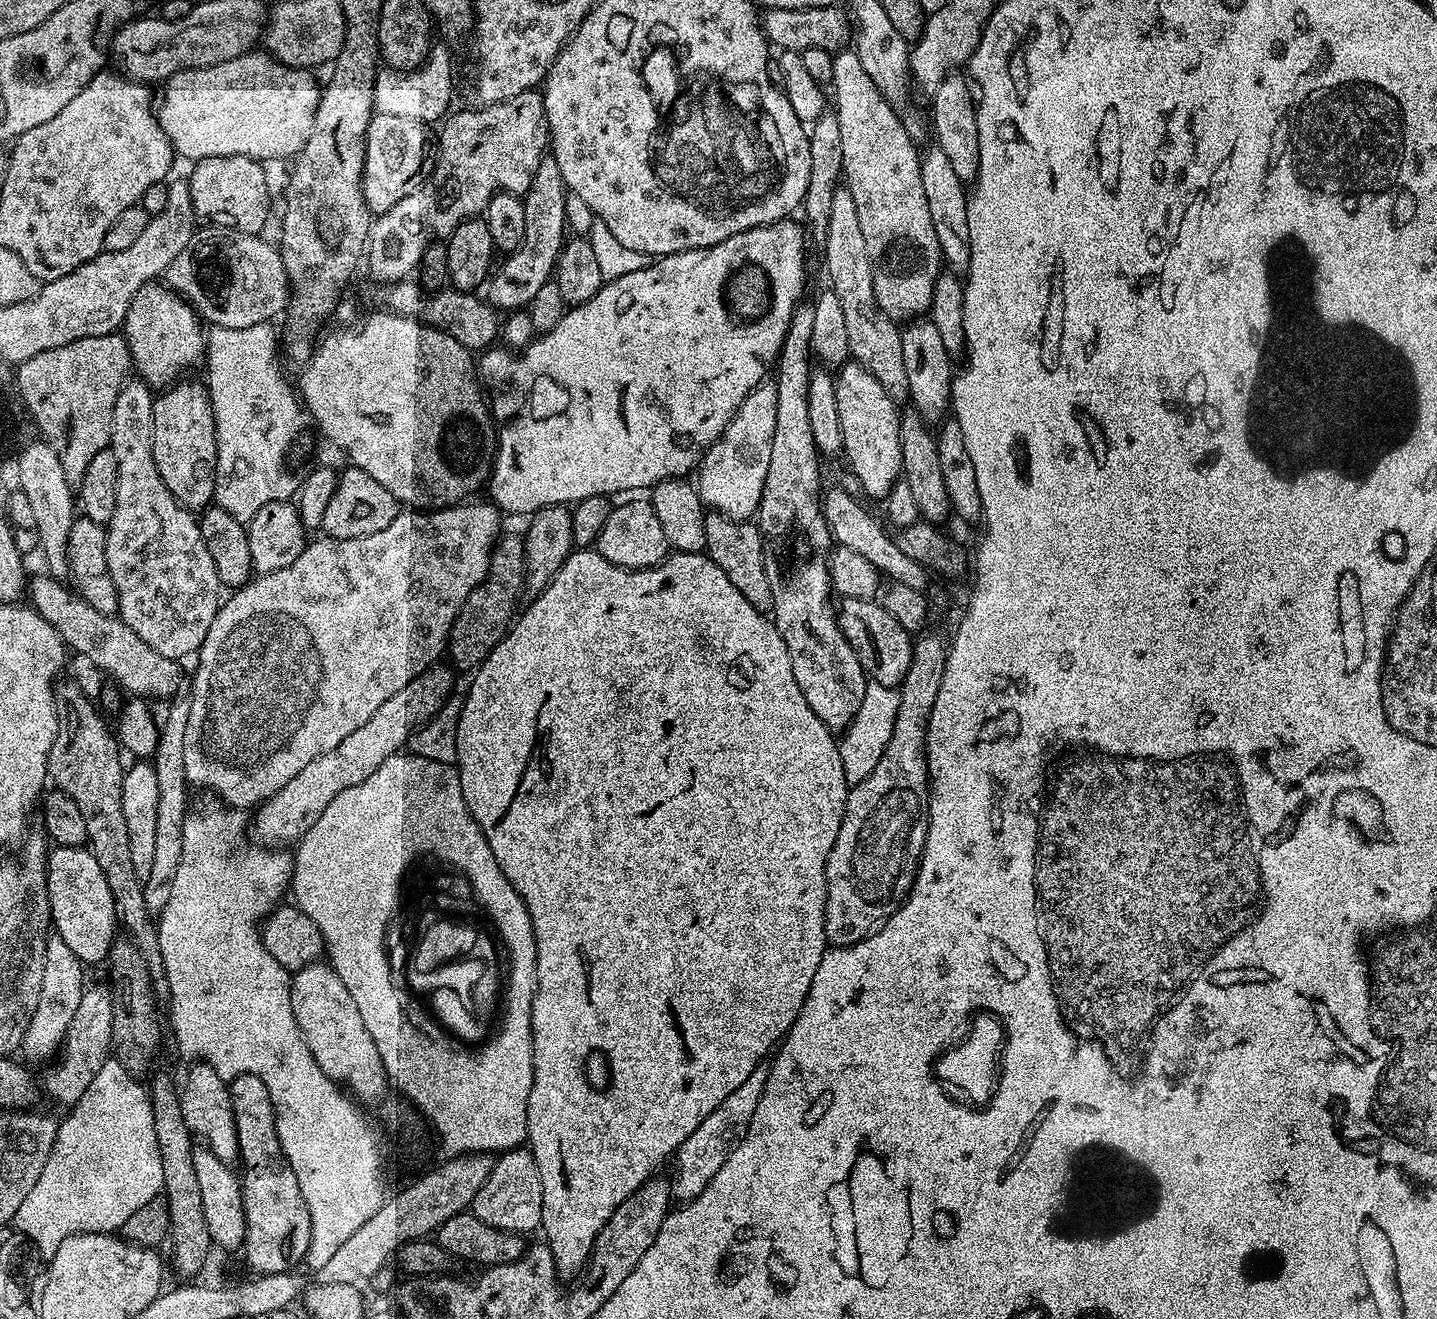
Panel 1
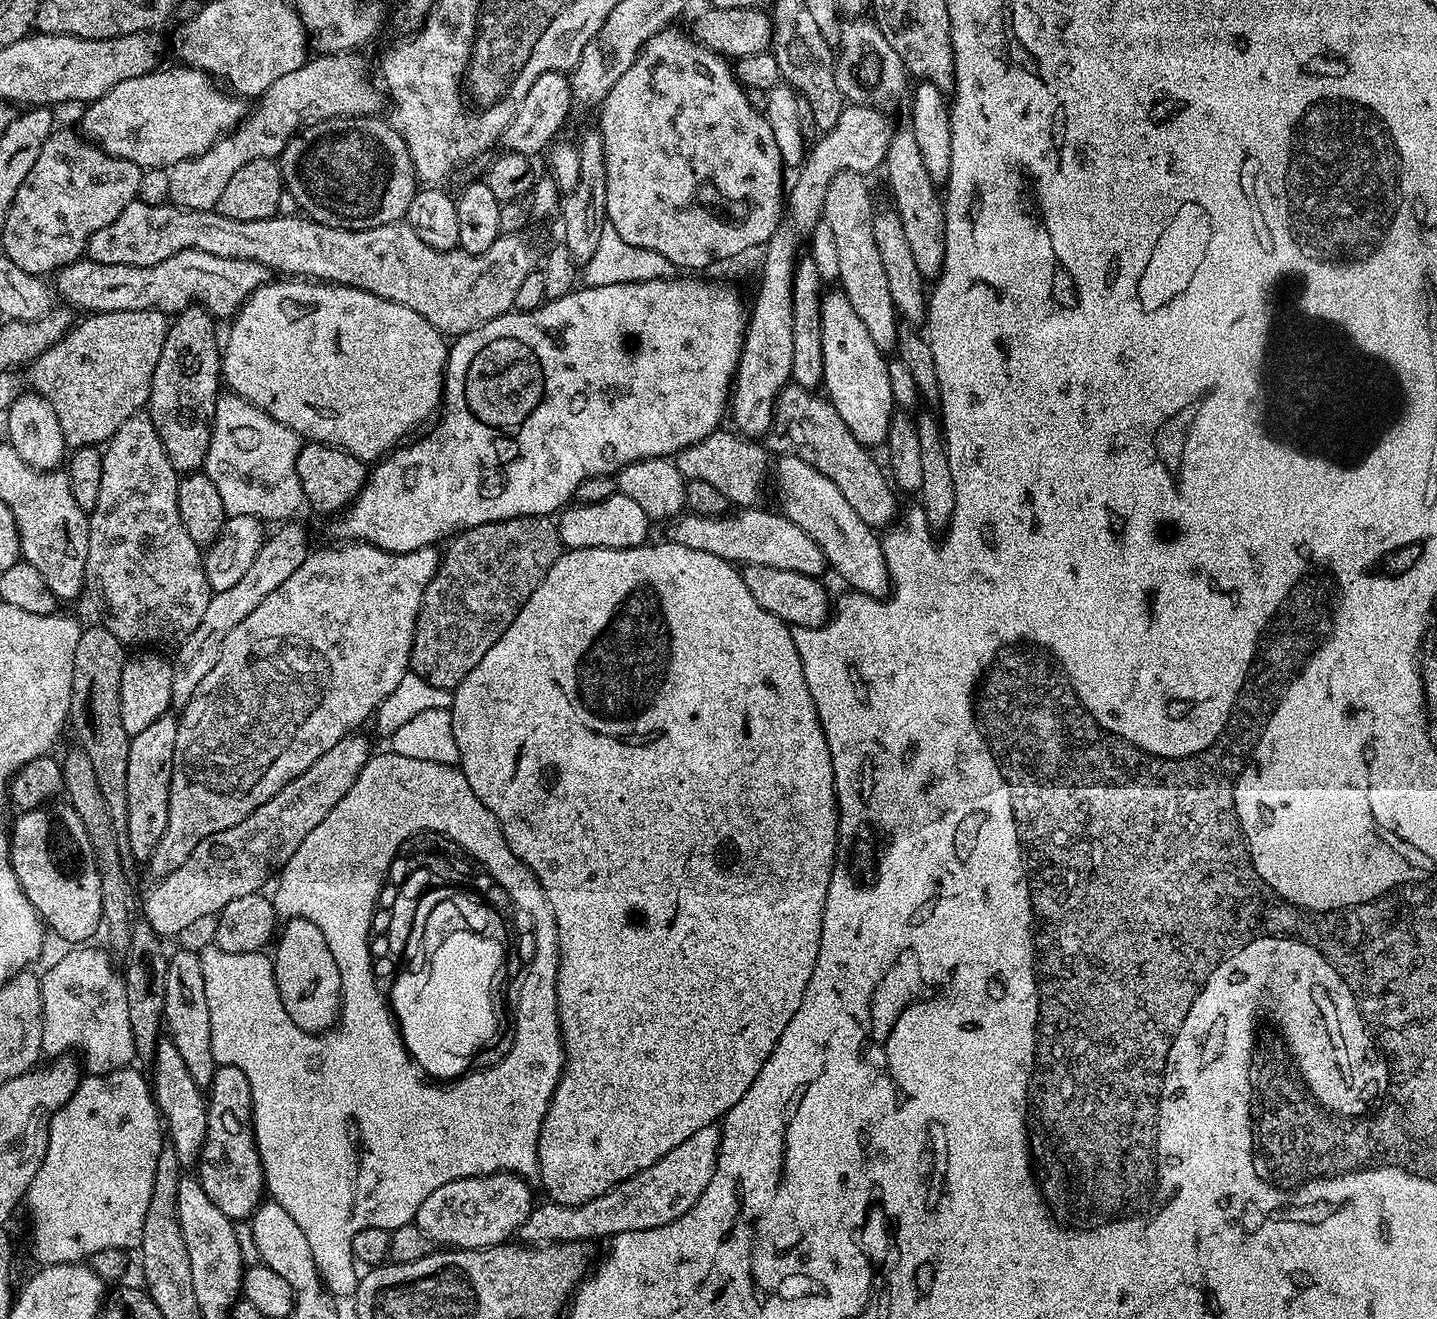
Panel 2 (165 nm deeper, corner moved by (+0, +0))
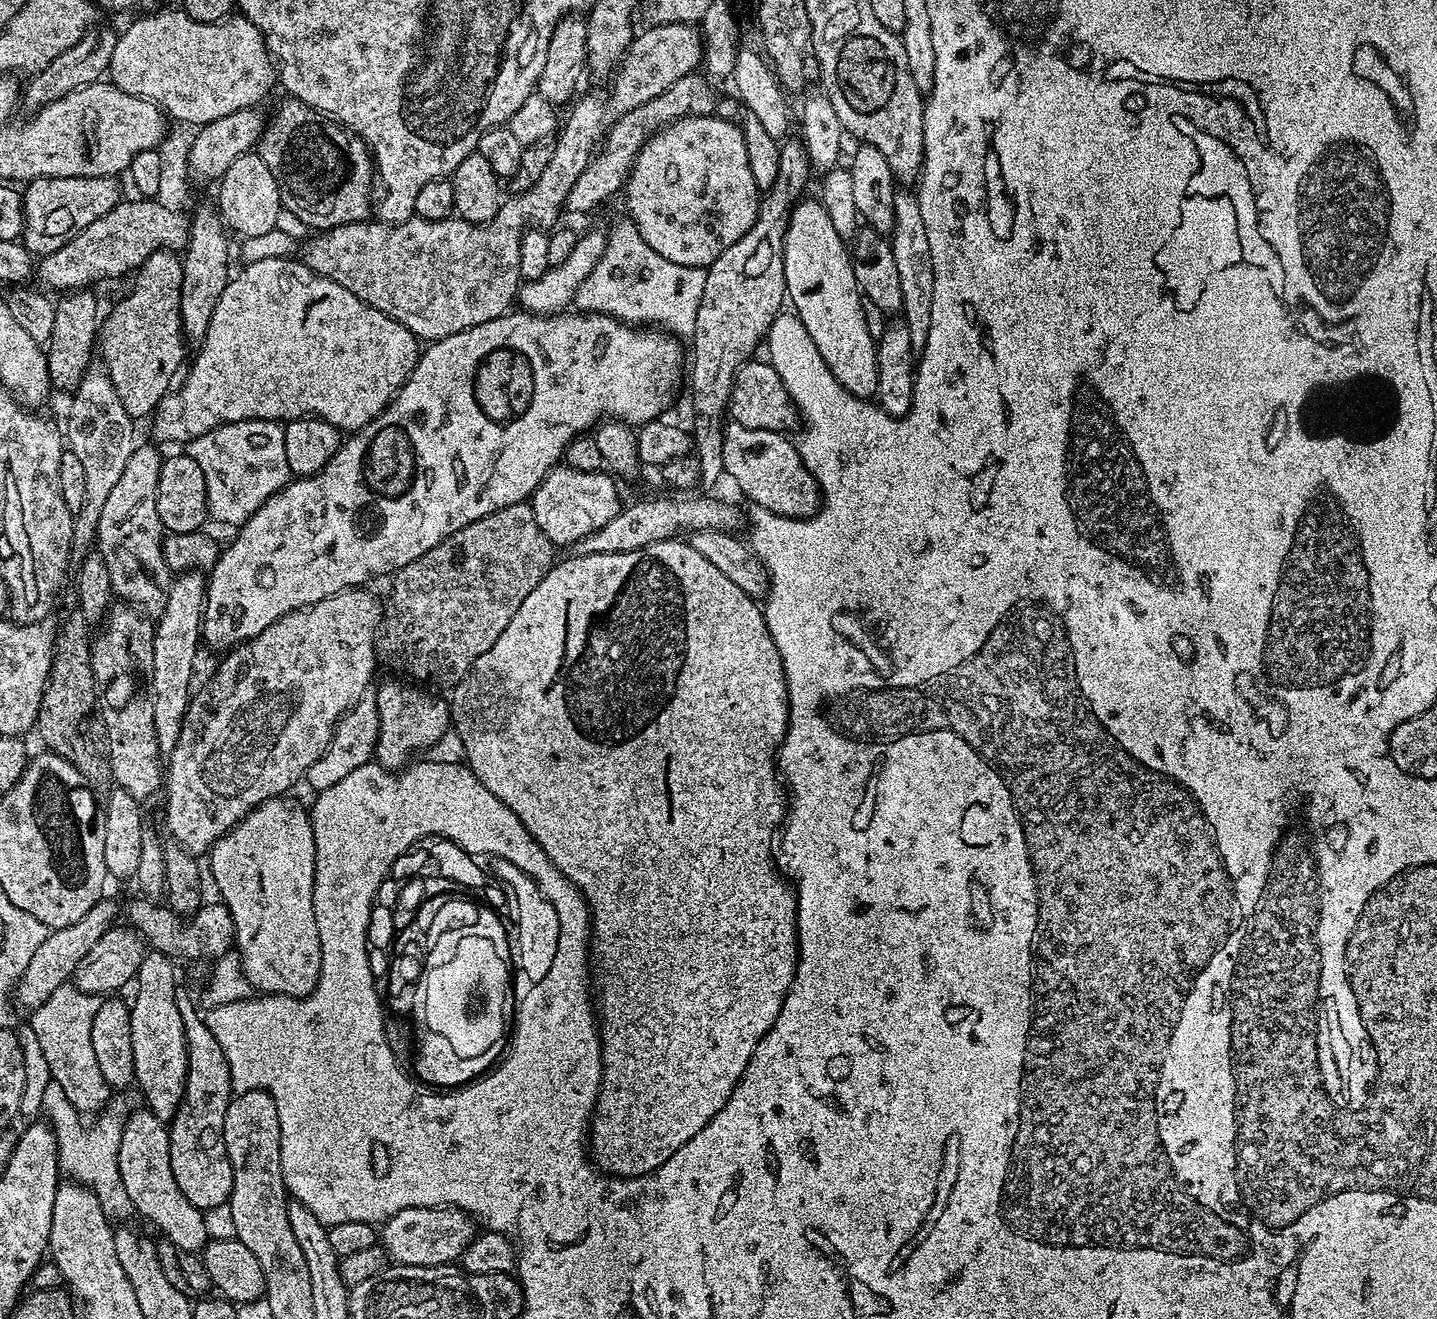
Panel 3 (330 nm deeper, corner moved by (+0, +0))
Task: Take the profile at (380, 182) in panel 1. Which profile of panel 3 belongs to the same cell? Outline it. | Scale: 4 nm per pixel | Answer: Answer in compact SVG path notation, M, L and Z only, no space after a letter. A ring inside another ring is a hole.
M284 98L276 113L267 117L258 151L278 182L283 211L306 227L327 230L358 224L373 215L374 161L367 144L355 131L329 120L301 100Z

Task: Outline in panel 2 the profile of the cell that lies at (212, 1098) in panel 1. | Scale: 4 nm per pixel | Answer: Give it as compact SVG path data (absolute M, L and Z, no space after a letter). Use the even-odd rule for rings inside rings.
M199 951L176 952L167 957L163 1027L167 1039L178 1046L178 1054L182 1054L186 1070L190 1070L190 1078L194 1078L197 1086L211 1085L218 1065L210 1046L210 1006L206 1003L206 982L202 978Z

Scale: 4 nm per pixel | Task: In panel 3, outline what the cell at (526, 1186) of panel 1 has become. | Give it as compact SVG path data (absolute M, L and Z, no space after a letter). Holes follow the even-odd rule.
M441 1206L439 1208L407 1208L391 1213L382 1224L382 1247L388 1253L389 1261L410 1266L438 1266L459 1261L461 1254L478 1235L478 1224L468 1213L459 1208Z

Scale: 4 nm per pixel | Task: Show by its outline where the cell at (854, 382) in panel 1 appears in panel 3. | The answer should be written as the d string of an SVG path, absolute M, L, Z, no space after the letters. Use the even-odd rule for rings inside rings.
M801 199L793 207L788 217L788 229L784 238L784 277L788 287L786 296L793 304L794 314L806 326L806 334L814 338L814 346L818 346L818 354L822 354L822 362L830 366L830 374L850 394L865 398L875 397L878 386L878 362L876 361L877 337L866 330L866 314L862 314L862 297L858 282L854 282L854 266L849 245L845 237L834 230L834 222L830 222L830 214L824 209L819 199Z

